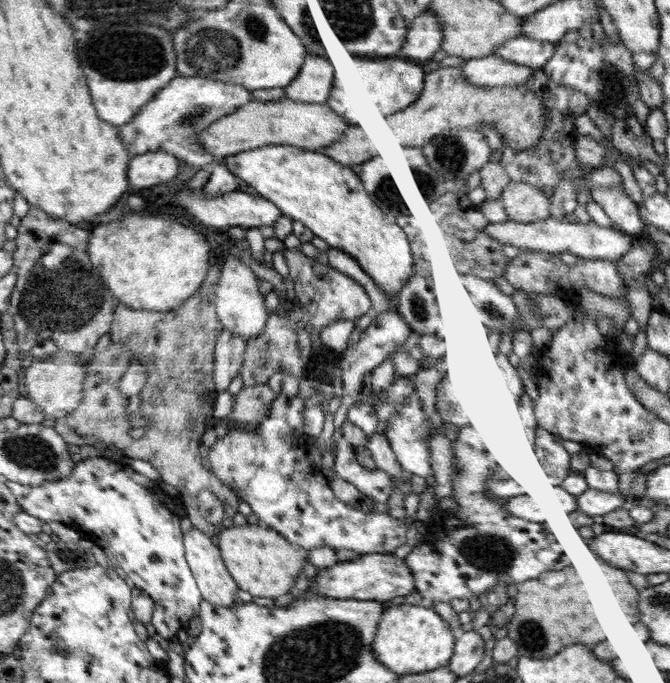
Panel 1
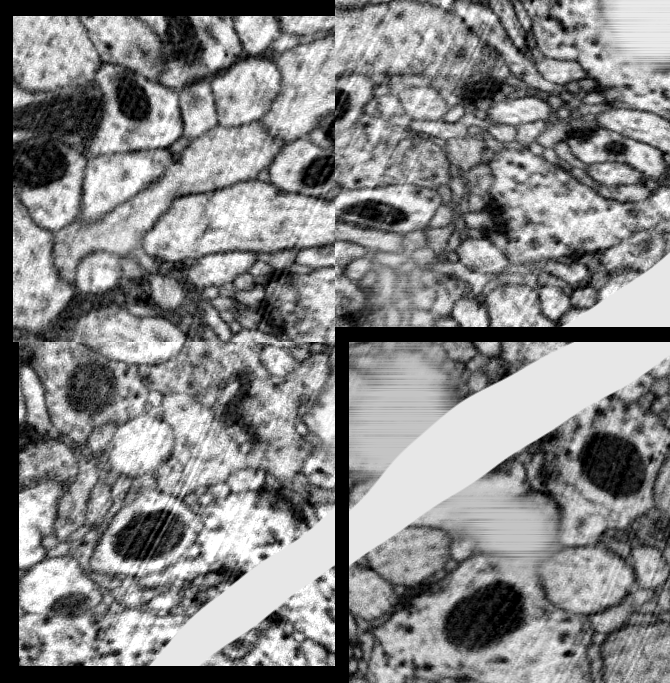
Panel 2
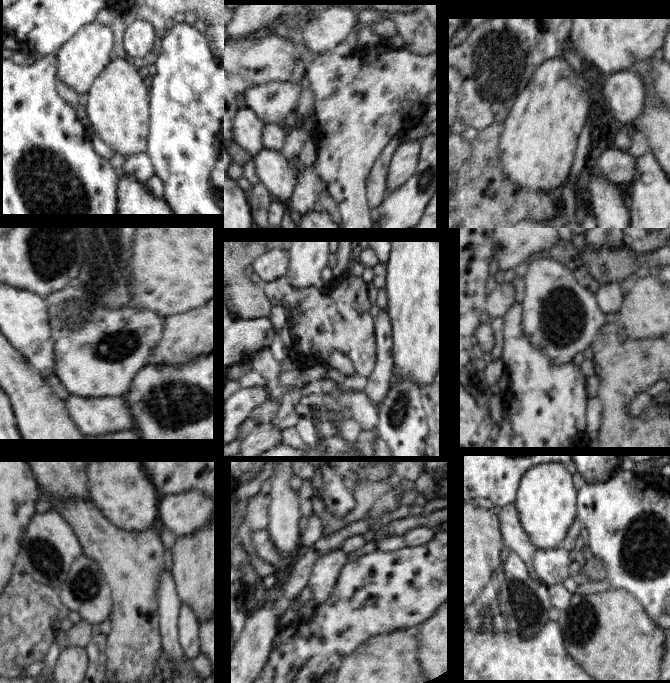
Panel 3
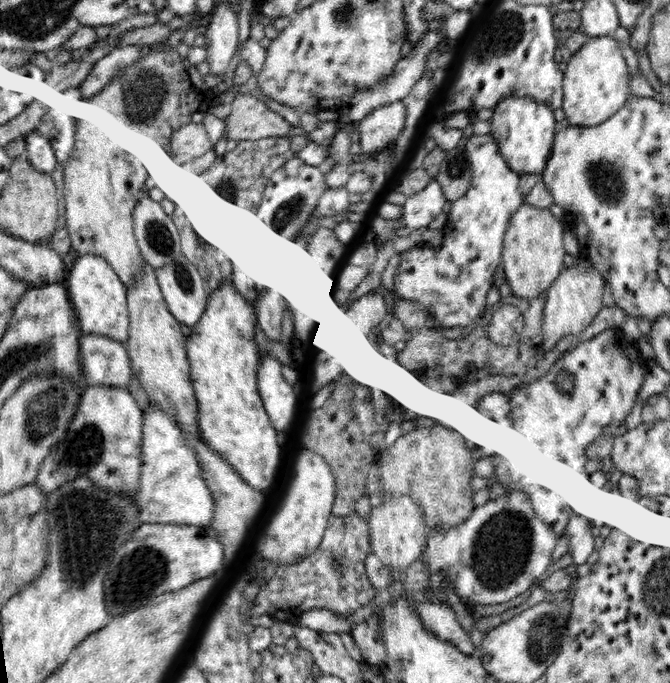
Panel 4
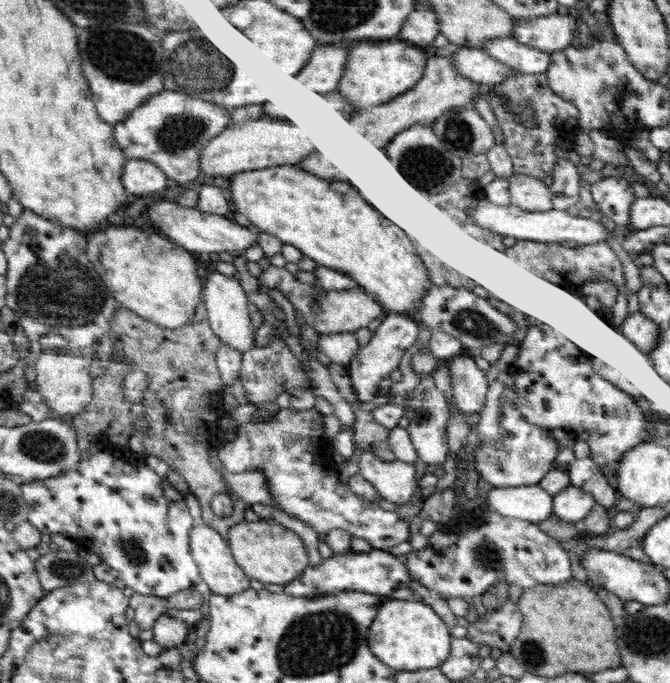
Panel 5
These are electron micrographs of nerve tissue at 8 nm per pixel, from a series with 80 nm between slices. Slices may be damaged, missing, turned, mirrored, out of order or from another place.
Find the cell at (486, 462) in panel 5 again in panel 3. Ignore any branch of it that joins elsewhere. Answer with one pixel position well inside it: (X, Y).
(271, 103)

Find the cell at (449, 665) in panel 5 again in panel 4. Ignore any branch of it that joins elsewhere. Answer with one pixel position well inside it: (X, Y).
(599, 16)

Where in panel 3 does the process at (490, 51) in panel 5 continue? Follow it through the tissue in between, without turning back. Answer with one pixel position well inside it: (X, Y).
(188, 626)

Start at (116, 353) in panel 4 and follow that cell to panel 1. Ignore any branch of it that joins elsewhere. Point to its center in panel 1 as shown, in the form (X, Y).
(319, 78)

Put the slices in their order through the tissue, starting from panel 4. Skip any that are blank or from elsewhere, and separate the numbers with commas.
4, 2, 3, 1, 5

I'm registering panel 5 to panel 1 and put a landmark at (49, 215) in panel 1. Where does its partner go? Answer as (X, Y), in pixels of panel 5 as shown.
(43, 211)

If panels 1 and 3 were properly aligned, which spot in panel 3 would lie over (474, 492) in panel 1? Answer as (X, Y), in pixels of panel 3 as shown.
(236, 67)

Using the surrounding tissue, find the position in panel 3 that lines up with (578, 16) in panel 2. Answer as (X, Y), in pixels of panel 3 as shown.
(388, 599)

